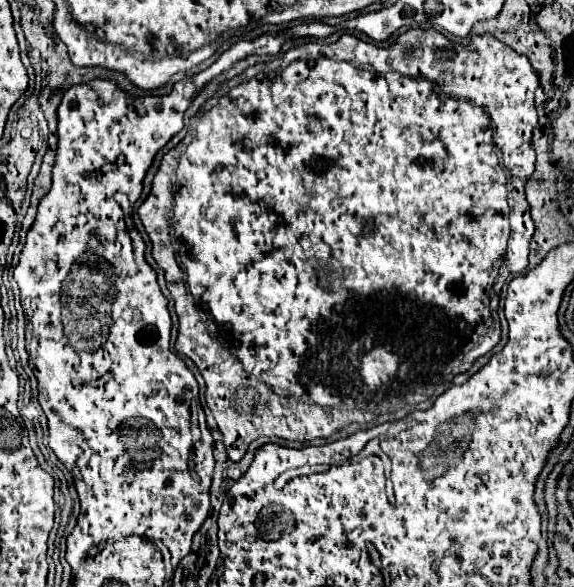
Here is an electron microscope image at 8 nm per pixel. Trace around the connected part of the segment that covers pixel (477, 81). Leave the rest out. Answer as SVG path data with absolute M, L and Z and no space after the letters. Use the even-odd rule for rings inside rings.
M411 30L411 32L403 34L399 38L399 42L393 44L391 48L379 48L379 46L361 42L351 34L343 34L333 44L325 46L319 42L309 42L307 48L299 46L269 64L257 64L251 68L251 72L249 70L245 72L245 80L247 82L241 82L241 84L239 84L239 76L233 80L227 80L221 86L221 90L211 100L207 100L203 104L203 116L199 118L199 122L195 126L195 138L191 140L191 144L187 146L187 150L183 154L177 152L175 162L179 162L179 166L175 164L175 168L173 168L173 164L169 164L173 160L173 156L169 152L165 156L163 168L157 172L157 178L153 180L151 194L147 196L143 206L139 208L139 218L145 226L145 230L159 230L161 270L165 272L165 276L169 276L169 292L175 300L175 310L179 316L179 336L177 336L175 348L177 348L177 352L189 356L195 362L195 366L199 368L201 376L205 378L205 384L207 384L205 400L217 420L219 432L223 434L225 450L233 462L239 462L243 458L243 454L247 452L247 446L253 440L257 440L259 436L279 436L283 440L297 440L297 442L309 442L313 438L329 438L333 432L337 432L339 428L345 426L345 416L347 416L349 424L351 422L373 424L377 418L375 414L399 410L399 408L429 400L441 382L453 378L451 372L445 374L445 364L449 360L453 360L455 354L459 354L459 350L463 352L465 348L471 348L471 344L481 334L485 334L487 326L491 324L489 290L491 290L495 276L497 276L497 270L501 266L507 240L509 240L509 246L507 246L507 254L505 254L505 266L507 264L519 264L519 266L527 264L529 240L535 230L533 218L529 214L529 204L525 202L525 182L529 180L529 176L535 170L535 150L531 146L531 132L537 124L533 94L539 88L539 74L531 68L531 64L525 56L517 56L513 48L505 46L503 42L493 38L491 34L473 36L467 46L461 46L461 44L453 44L449 38L445 38L437 30ZM261 158L279 158L279 162L261 162ZM173 170L175 170L177 182L175 182L175 194L171 196ZM169 214L173 214L171 222L174 235L179 236L187 244L187 250L189 250L181 258L183 264L179 262L179 252L173 250ZM195 302L205 310L207 326L209 326L209 330L213 330L213 334L219 336L221 342L217 342L217 338L207 332ZM223 338L229 340L229 348L233 350L233 354L225 346L221 346ZM439 342L445 342L445 352L443 352L443 356L437 358L437 350L441 350L441 346L437 348ZM399 358L401 358L401 366L413 366L413 370L409 370L409 374L417 374L417 378L399 378L399 382L393 380L397 374L397 368L399 368Z

